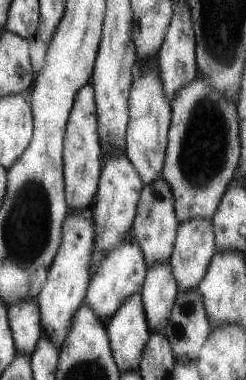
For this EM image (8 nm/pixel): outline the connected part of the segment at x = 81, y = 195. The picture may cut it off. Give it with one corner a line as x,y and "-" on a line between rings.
89,81
75,93
64,139
62,142
62,175
64,180
64,197
71,210
86,210
93,205
97,190
98,176
102,167
100,142
97,130
97,115
94,90

